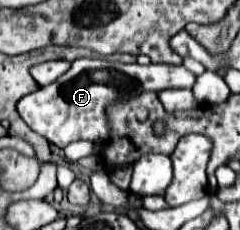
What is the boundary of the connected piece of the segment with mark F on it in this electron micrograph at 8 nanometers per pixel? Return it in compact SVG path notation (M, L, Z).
M78 58L72 62L70 70L62 74L54 84L38 88L36 92L24 96L18 102L20 118L38 134L42 134L48 142L56 144L58 148L66 148L70 142L76 140L92 140L100 142L106 140L106 114L104 108L116 96L132 96L142 90L164 90L164 88L194 88L196 74L186 70L182 64L122 64L110 60L96 60L96 58Z

